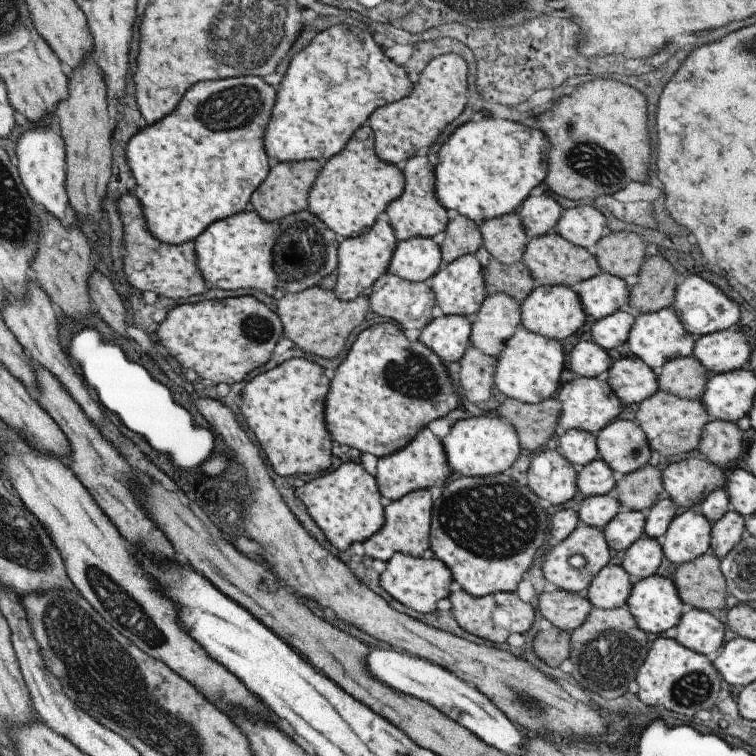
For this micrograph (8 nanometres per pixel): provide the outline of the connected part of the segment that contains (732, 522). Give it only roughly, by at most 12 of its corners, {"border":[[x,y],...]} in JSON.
{"border":[[730,510],[711,524],[710,551],[722,560],[745,534]]}

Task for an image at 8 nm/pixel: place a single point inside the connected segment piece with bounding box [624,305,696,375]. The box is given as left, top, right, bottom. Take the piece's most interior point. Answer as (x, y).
(657, 337)

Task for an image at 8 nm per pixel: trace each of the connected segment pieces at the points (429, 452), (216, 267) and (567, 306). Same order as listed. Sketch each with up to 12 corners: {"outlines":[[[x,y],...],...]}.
{"outlines":[[[427,427],[381,457],[375,480],[391,501],[452,474],[441,440]],[[249,208],[194,240],[208,289],[300,293],[337,268],[306,209]],[[535,288],[520,305],[521,326],[558,341],[584,326],[578,294]]]}

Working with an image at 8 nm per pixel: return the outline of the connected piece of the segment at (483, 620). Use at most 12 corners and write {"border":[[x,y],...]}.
{"border":[[515,592],[450,594],[466,632],[503,644],[534,626],[535,610]]}

